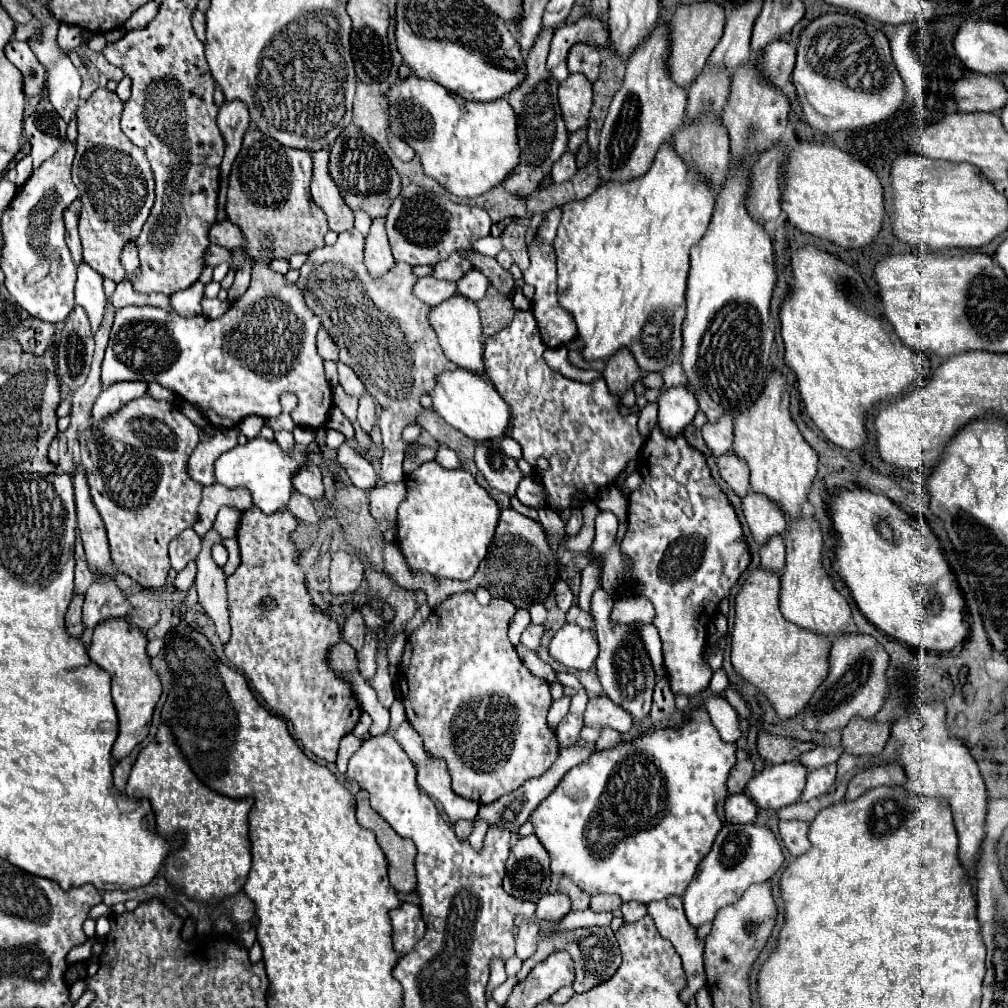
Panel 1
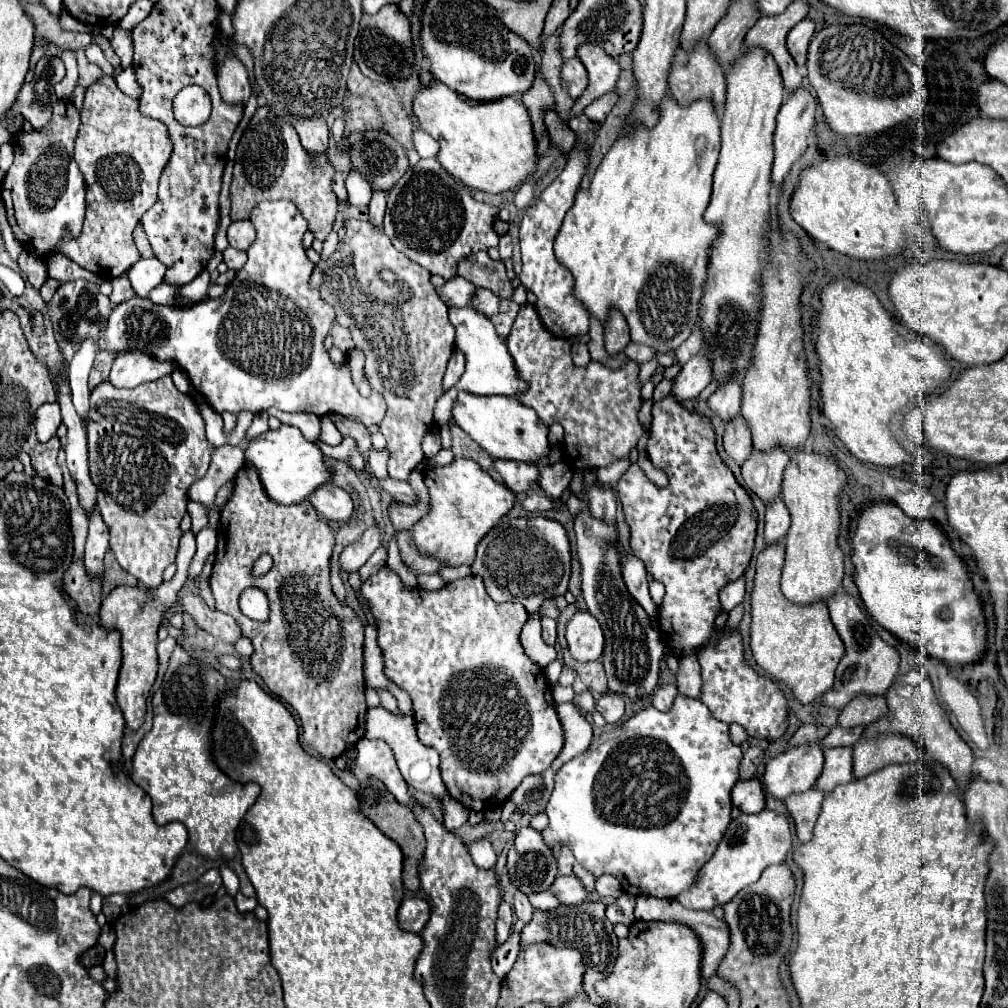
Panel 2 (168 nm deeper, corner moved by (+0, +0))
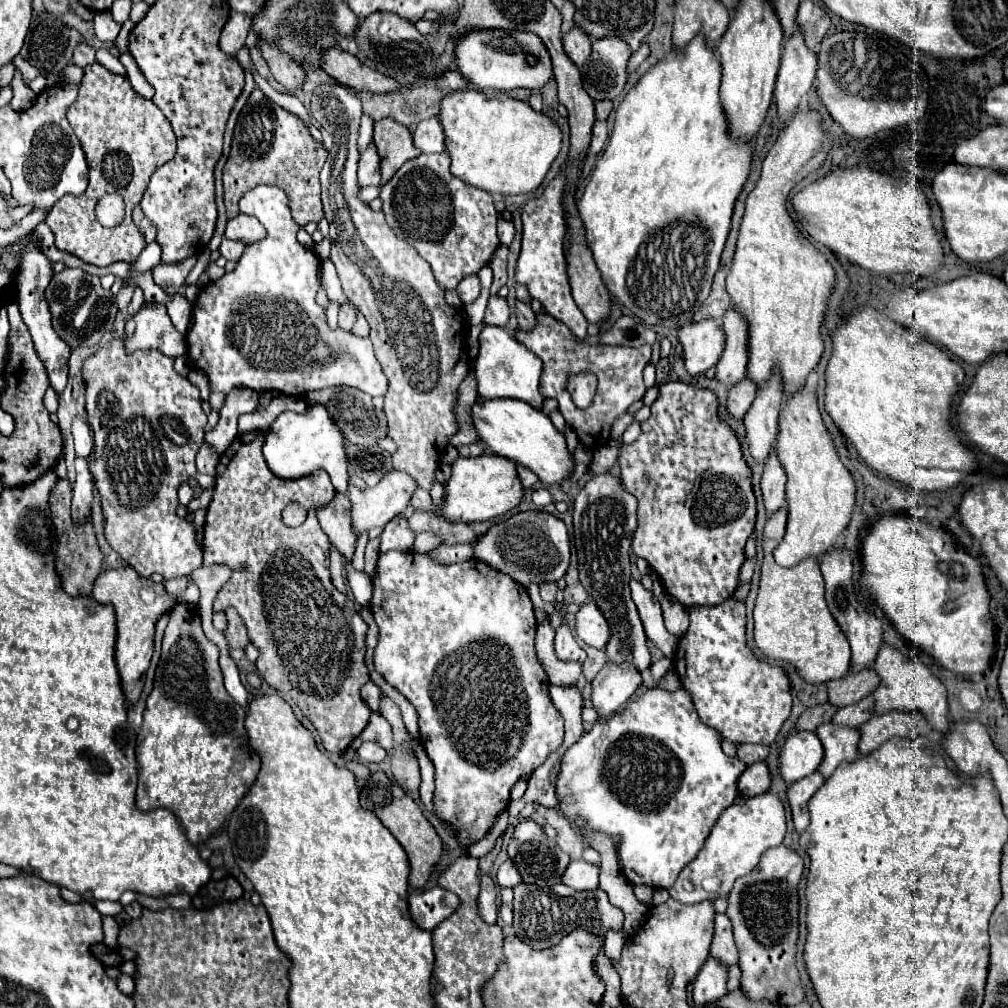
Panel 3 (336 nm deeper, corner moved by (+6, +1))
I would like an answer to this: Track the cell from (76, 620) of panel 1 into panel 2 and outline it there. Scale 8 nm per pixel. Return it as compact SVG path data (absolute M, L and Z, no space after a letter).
M74 559L62 575L64 591L78 603L80 611L96 617L102 603L102 581L90 577L82 559Z

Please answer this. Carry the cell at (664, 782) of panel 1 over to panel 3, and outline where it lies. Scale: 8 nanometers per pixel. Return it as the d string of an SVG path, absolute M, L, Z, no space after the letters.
M654 688L654 690L646 690L642 696L638 696L636 700L632 700L628 704L628 708L624 708L622 712L614 714L612 718L606 718L604 722L596 722L594 728L590 732L586 732L574 746L570 746L566 750L566 754L562 756L562 766L560 766L560 772L556 776L556 796L560 798L560 806L558 806L558 812L568 820L568 822L574 822L574 820L582 820L582 824L588 828L588 830L596 830L596 832L604 832L608 836L614 836L618 838L618 862L622 866L622 872L624 876L636 886L636 884L646 884L646 886L652 886L652 888L662 888L662 890L670 890L678 878L678 874L682 872L682 868L686 864L690 864L698 852L702 850L706 838L710 836L712 828L714 828L714 822L718 820L718 816L736 800L738 796L738 778L740 774L746 770L746 764L734 756L726 756L720 748L720 734L718 730L706 726L700 718L698 718L698 712L690 700L690 696L686 694L684 688L680 690L674 690L674 692L668 692L668 690L662 690L662 688Z

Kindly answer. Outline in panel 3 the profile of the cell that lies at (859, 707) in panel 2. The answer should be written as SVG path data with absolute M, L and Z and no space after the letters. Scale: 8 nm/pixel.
M874 670L850 672L846 678L838 678L828 684L830 704L836 708L856 704L862 698L870 696L878 688L878 684L880 684L880 680Z

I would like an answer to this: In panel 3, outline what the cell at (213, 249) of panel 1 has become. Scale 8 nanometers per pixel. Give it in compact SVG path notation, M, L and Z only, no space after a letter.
M222 240L220 244L220 254L226 258L226 260L232 260L232 262L238 262L238 258L242 256L244 252L244 244L242 242L234 242L234 240Z

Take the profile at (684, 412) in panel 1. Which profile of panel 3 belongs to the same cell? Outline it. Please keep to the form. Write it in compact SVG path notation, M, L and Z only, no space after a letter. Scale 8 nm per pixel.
M702 320L700 324L686 324L678 330L678 342L682 344L682 358L690 376L704 374L718 354L722 354L722 328L716 320Z

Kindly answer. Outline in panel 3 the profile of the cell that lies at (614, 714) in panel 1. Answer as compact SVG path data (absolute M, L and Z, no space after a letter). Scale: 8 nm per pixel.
M606 662L592 682L592 704L598 716L612 716L624 702L630 700L634 690L642 684L642 676L634 666L618 666Z

